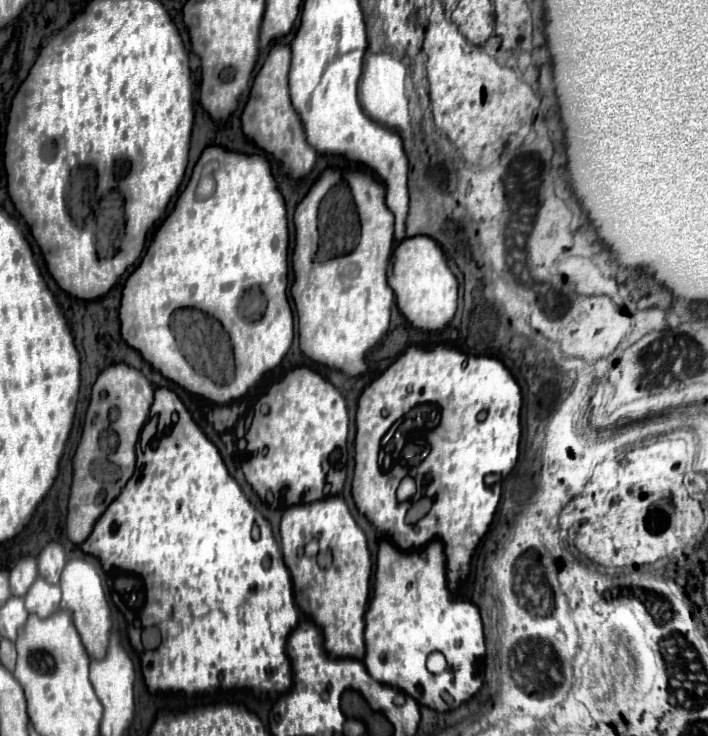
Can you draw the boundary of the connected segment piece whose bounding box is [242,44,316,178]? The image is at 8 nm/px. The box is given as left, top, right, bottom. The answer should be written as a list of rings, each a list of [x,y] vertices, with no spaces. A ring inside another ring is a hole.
[[[272,44],[266,62],[262,64],[260,72],[254,78],[250,98],[242,110],[242,130],[252,142],[256,142],[266,152],[274,154],[284,164],[290,176],[302,178],[314,168],[316,150],[306,142],[302,120],[290,104],[288,70],[290,70],[290,46]]]

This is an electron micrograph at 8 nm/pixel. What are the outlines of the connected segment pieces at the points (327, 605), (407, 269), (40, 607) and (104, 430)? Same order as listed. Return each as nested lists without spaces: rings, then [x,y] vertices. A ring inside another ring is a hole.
[[[326,496],[310,504],[290,506],[280,522],[282,556],[288,566],[296,604],[324,632],[324,646],[334,658],[364,656],[364,610],[370,596],[370,551],[364,532],[352,518],[342,496]],[[318,536],[318,548],[332,550],[332,566],[322,568],[316,556],[306,556],[306,544]]]
[[[406,236],[394,248],[392,264],[388,268],[388,284],[394,290],[400,312],[414,328],[438,332],[454,318],[458,304],[458,282],[448,268],[442,248],[430,236]]]
[[[42,576],[36,578],[36,584],[32,584],[32,588],[28,588],[24,602],[26,602],[26,610],[30,614],[38,614],[38,616],[50,616],[52,612],[56,612],[60,608],[60,586],[58,584],[48,584]]]
[[[124,362],[106,366],[92,388],[94,394],[90,396],[82,438],[72,462],[74,478],[68,502],[66,530],[70,542],[74,544],[82,544],[90,536],[94,522],[108,508],[108,504],[122,492],[122,488],[134,474],[136,468],[134,446],[154,400],[154,386],[146,380],[146,376],[140,370]],[[106,470],[112,470],[112,476],[108,476]]]

